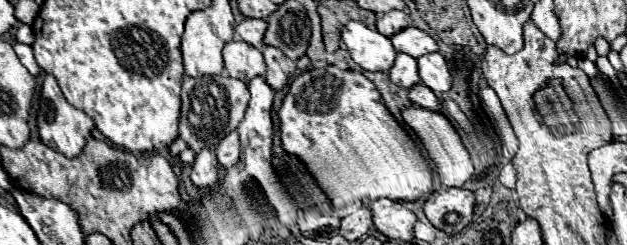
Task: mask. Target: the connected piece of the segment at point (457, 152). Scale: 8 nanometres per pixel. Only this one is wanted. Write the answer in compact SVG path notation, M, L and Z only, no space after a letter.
M421 106L405 108L405 110L403 110L403 120L405 120L405 124L407 124L409 128L413 128L413 132L419 136L419 140L421 140L423 146L425 146L425 150L429 152L431 160L435 162L441 184L461 188L461 186L471 178L471 174L473 174L473 164L471 164L469 152L465 150L463 142L461 142L459 134L455 132L455 128L451 126L451 122L449 122L443 114L425 110L425 108L421 108Z

